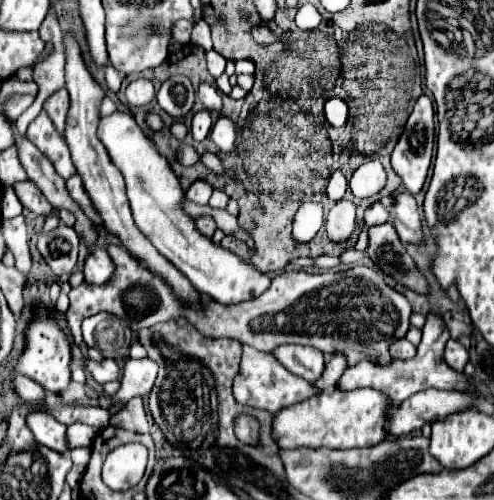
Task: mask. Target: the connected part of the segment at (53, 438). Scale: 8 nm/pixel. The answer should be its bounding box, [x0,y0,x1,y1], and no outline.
[26,410,66,452]

